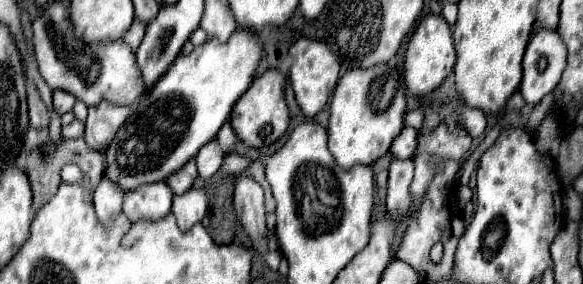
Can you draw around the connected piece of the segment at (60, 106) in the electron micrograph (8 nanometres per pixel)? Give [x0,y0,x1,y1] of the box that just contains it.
[54,90,76,114]

